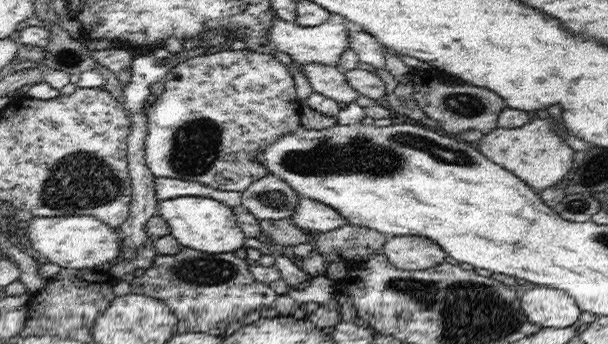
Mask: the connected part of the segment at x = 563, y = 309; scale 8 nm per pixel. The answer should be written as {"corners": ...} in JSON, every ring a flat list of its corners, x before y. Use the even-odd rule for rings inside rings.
{"corners":[[536,285,519,300,525,317,539,327,567,328,579,321,579,306,563,290]]}

